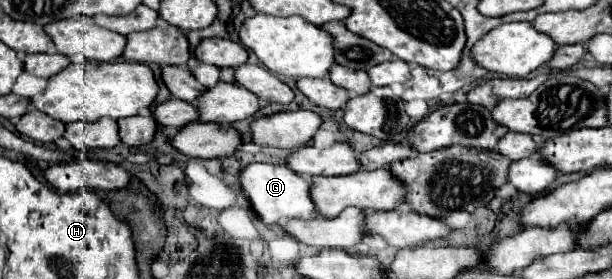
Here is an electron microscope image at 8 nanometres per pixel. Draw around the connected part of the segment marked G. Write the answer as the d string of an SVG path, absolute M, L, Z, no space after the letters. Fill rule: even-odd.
M248 164L240 172L240 188L242 194L252 204L252 210L260 216L264 224L282 224L282 220L290 218L314 218L314 204L310 202L308 182L290 172L288 166L274 166L274 164Z

